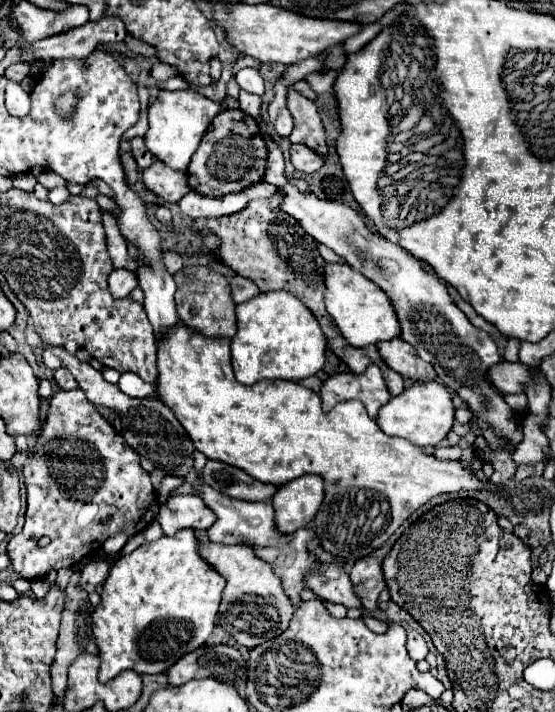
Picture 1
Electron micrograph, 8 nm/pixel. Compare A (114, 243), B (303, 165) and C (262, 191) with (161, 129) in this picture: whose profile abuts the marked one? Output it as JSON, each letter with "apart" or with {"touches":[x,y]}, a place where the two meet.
{"A":"apart","B":"apart","C":"apart"}

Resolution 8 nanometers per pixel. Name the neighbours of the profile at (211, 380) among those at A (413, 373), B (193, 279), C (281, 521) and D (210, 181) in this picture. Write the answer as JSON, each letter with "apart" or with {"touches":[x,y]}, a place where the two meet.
{"A":"apart","B":{"touches":[202,333]},"C":{"touches":[323,491]},"D":"apart"}

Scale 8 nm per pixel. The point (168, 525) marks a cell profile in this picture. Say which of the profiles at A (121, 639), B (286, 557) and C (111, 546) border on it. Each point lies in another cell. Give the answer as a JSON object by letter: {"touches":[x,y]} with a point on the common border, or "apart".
{"A":{"touches":[182,529]},"B":{"touches":[209,509]},"C":"apart"}

